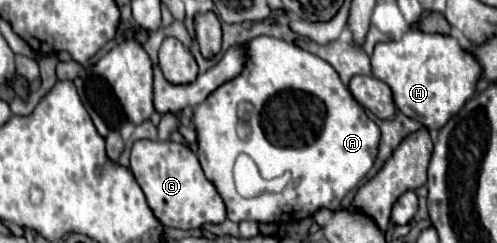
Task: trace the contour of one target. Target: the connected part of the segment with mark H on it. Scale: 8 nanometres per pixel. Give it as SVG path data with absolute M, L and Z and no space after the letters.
M409 30L397 42L377 44L371 54L371 70L375 78L391 88L393 102L401 114L419 120L435 132L475 94L481 76L479 62L465 52L453 36L427 34L421 30Z

